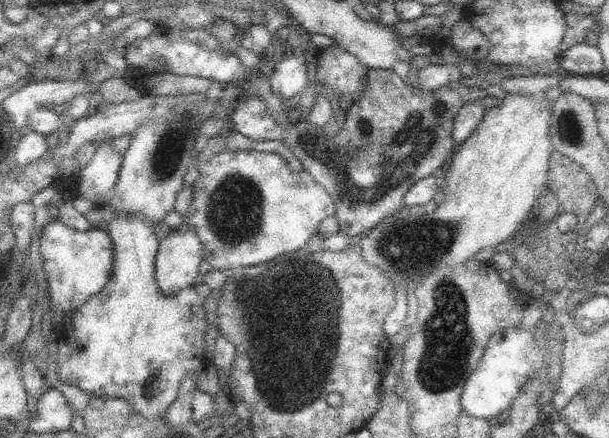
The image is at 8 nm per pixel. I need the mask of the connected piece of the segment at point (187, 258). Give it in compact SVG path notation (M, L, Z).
M170 230L161 238L156 254L156 282L165 296L176 296L181 290L195 285L195 277L199 274L203 247L200 238L189 230Z

